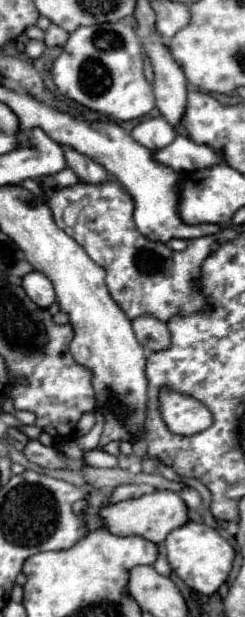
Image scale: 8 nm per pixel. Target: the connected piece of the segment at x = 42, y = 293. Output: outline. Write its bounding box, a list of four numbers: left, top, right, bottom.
[21,272,55,308]

